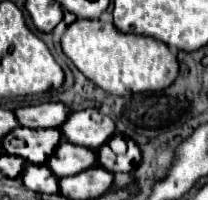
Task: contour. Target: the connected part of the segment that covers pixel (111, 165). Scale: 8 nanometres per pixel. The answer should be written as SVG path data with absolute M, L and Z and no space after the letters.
M132 139L128 141L128 149L124 155L116 155L108 143L104 143L98 151L96 151L96 159L98 165L104 167L110 173L130 173L138 163L140 163L140 149L136 149L136 143Z

